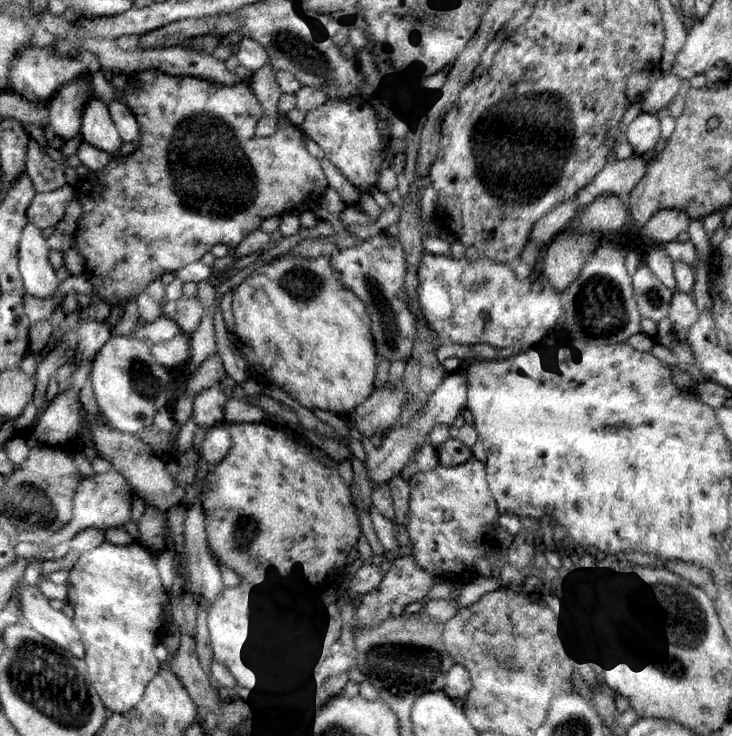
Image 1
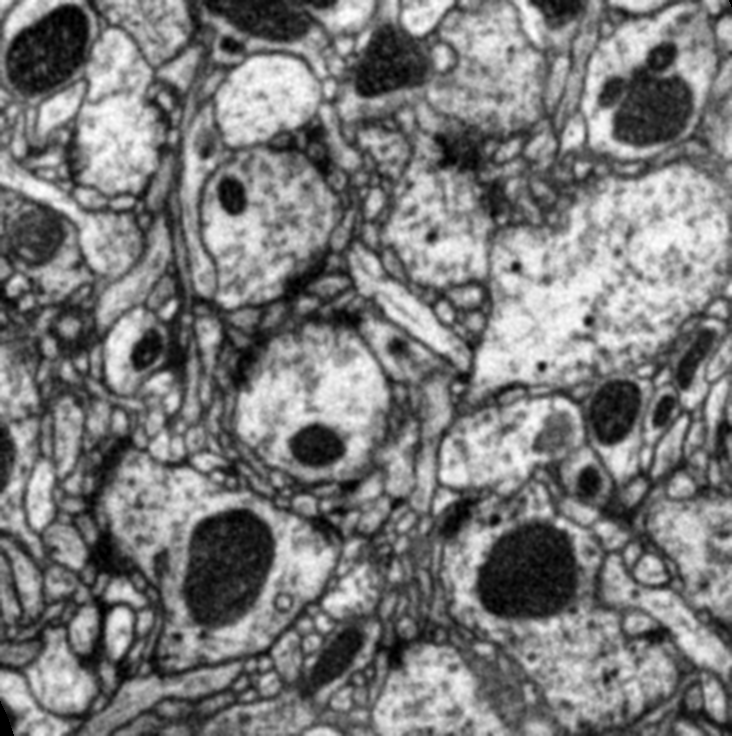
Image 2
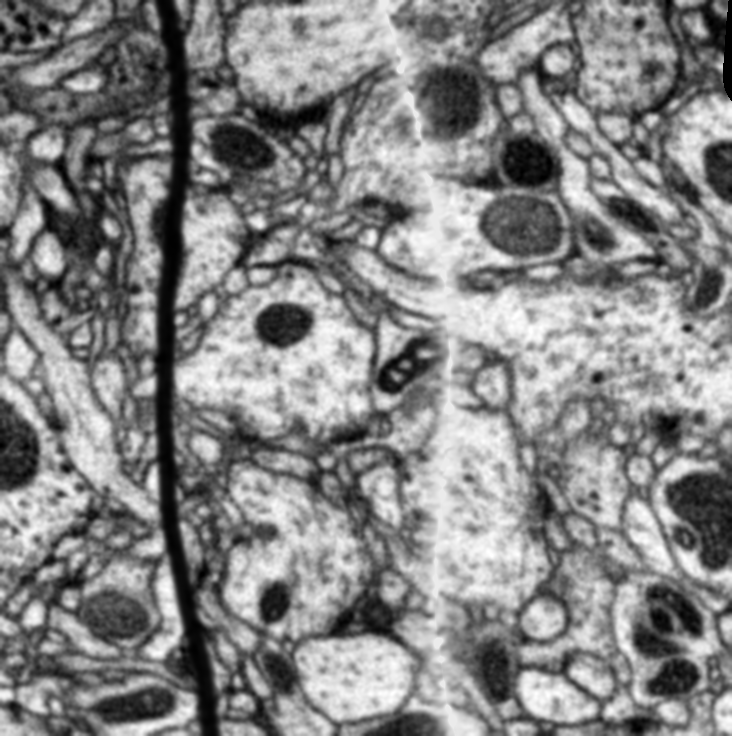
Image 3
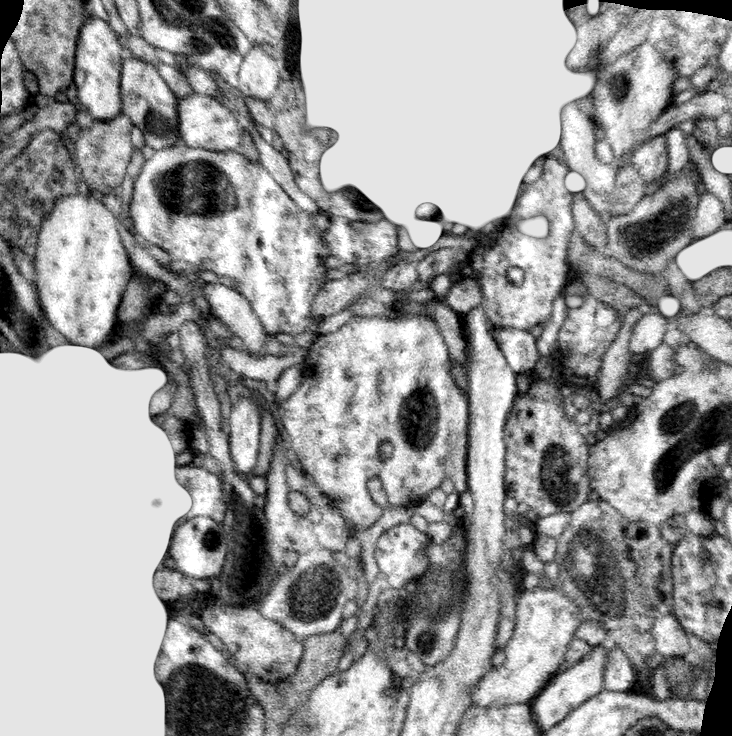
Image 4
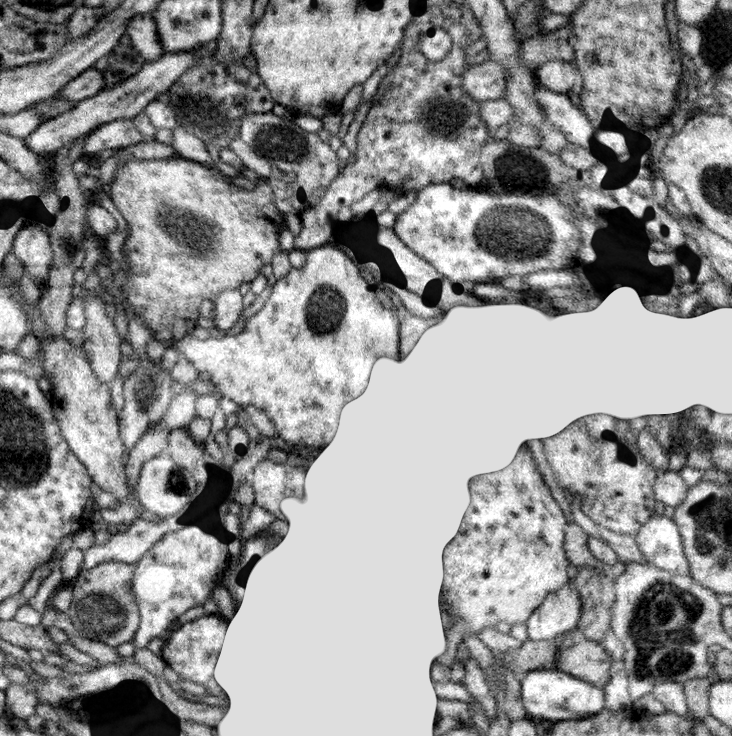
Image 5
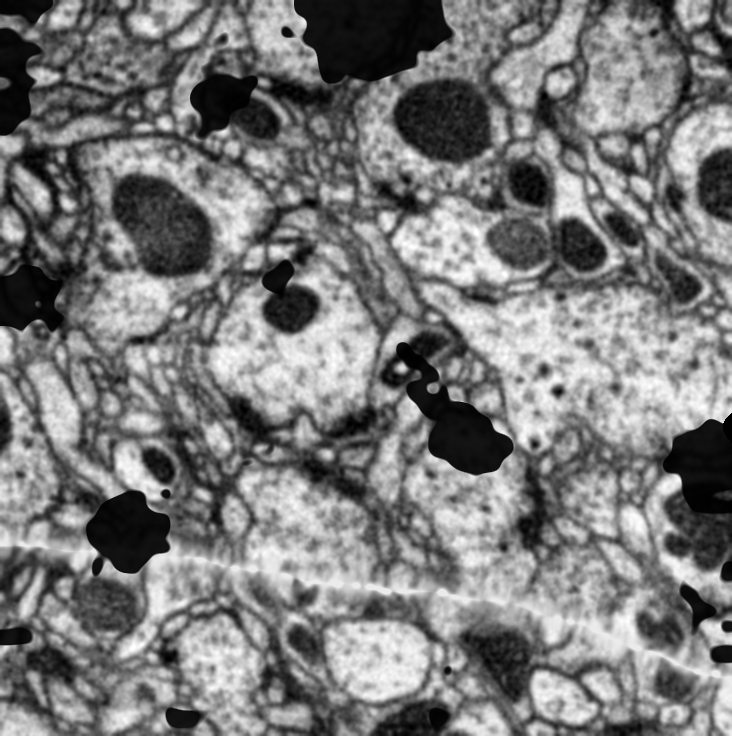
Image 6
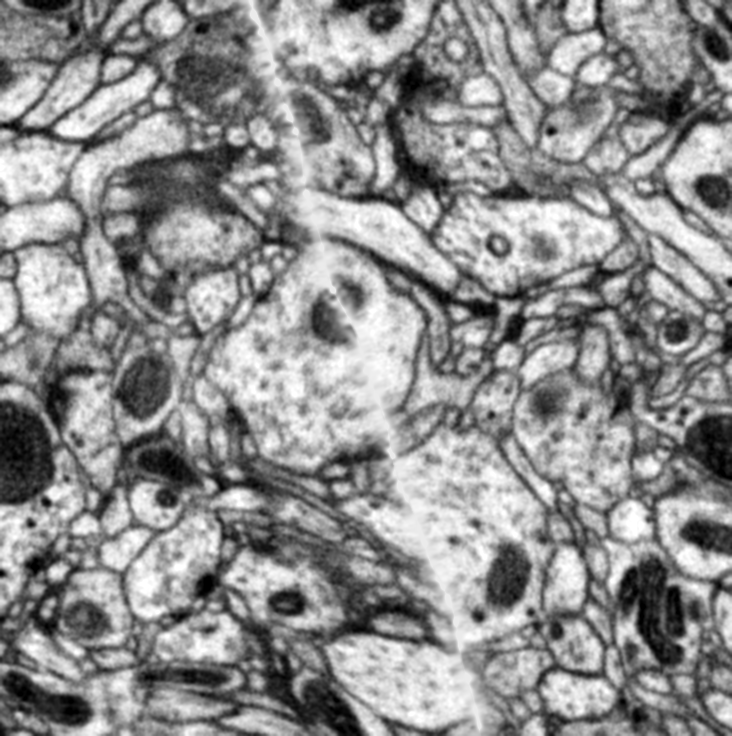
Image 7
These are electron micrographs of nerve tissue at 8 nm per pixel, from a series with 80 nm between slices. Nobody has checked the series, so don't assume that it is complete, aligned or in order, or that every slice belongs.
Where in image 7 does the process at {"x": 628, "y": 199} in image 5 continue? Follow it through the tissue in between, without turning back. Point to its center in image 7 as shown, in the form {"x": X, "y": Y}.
{"x": 670, "y": 260}

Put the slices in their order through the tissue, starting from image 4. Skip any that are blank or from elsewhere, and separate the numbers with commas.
4, 7, 5, 3, 6, 2, 1

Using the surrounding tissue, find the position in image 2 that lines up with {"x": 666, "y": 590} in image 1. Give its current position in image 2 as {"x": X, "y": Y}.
{"x": 657, "y": 134}

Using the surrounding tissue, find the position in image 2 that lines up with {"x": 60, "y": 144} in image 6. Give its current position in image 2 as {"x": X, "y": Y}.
{"x": 159, "y": 675}

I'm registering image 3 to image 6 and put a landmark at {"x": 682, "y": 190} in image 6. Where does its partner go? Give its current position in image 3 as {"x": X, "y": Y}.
{"x": 695, "y": 176}

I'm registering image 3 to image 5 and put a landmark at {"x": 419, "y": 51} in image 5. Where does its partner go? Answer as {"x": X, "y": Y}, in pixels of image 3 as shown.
{"x": 417, "y": 37}

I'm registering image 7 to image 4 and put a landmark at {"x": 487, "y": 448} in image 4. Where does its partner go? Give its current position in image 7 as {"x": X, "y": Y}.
{"x": 327, "y": 210}

